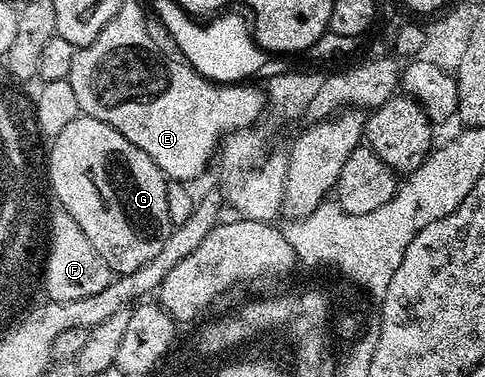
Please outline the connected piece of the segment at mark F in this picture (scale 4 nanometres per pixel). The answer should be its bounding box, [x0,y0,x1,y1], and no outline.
[42,212,114,302]

